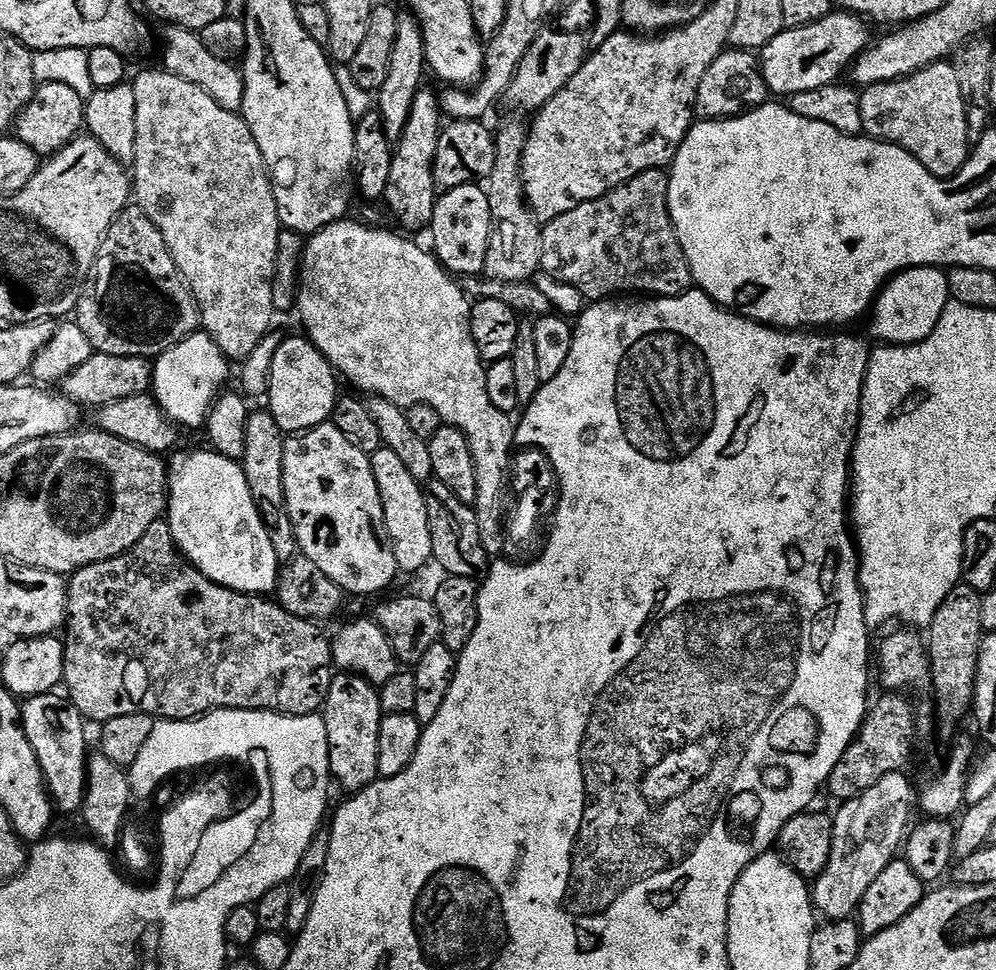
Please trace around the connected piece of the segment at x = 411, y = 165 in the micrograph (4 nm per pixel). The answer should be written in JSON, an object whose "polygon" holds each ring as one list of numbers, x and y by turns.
{"polygon":[[421,88,418,98,414,98,410,122,406,122,402,138,395,141,390,162,390,186,386,186,383,198,383,203,388,204,393,218,405,228,405,233,416,232,419,228,427,229,431,225,438,199,438,189,434,182,434,154,438,154,442,113,439,95,435,91,432,93,430,88]]}

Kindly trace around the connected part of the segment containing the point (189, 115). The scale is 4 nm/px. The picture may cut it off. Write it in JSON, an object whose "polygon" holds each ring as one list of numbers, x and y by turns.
{"polygon":[[163,67,148,68,140,72,131,81,134,90,134,126,136,127,136,157,130,165,130,176,134,181,134,200,138,207,147,214,150,222,158,226,178,270,184,276,192,297,196,299,196,305,200,307,200,323,203,331,222,350,222,354,232,362,243,362,248,356,253,355,255,347,262,342,265,335,273,331,274,324,274,301,271,284,274,282,275,258,278,254,278,240,281,231,280,219,278,218,278,206,272,189,272,179,268,176,268,168,264,165,262,150,258,150,258,142,254,142,254,134,250,134,250,126,245,122,240,112,222,110,210,94,202,90,202,86,194,86,194,82,186,82,178,74,165,72]]}

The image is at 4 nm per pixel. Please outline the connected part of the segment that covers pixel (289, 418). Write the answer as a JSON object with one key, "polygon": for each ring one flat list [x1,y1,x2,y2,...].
{"polygon":[[288,336,281,342,270,368,269,390,266,395,267,411,285,434,299,434,329,423,338,399,336,380,338,373,311,340,300,336]]}

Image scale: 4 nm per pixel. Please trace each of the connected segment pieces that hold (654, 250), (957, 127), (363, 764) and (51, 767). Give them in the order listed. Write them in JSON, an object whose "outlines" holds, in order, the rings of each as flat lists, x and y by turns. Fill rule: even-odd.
{"outlines":[[[662,168,646,170,642,174,635,176,634,179,628,180,625,184,618,185,616,189,612,192,607,192,602,198,588,200,585,204,574,206,574,210,547,221,540,233,542,238,542,262,540,267,543,275,549,276,560,283,568,283,570,286,576,287,583,294,585,301,588,302,599,302,609,298,616,298,621,294,647,294,649,297,655,298,658,296,681,296,683,292,689,291,693,287,694,281,692,271,688,265,688,259,682,250,680,240,676,237,676,228,672,225,672,219,670,218,670,210,668,209,668,177,669,173]],[[950,62,931,64,918,74,910,74,894,82,875,84,860,92,862,106,863,135,879,140,882,144,897,144,902,150,909,152,930,174,941,178,951,178,962,170,970,155,968,123,966,122,966,106,962,102,962,89,958,82,958,74,954,74,954,66]],[[352,672,333,675,322,709,328,743,328,771,331,779,355,794,369,788,380,776,378,770,378,738,385,713,380,711,377,685]],[[49,694,46,696,29,696,22,704,22,723,24,733,34,746,34,754,40,763,40,769,44,771,44,782,48,785,48,794,52,797,55,807,64,812,79,813,84,806,84,793,88,791,88,732,84,729,86,720,79,710,63,695]]]}

